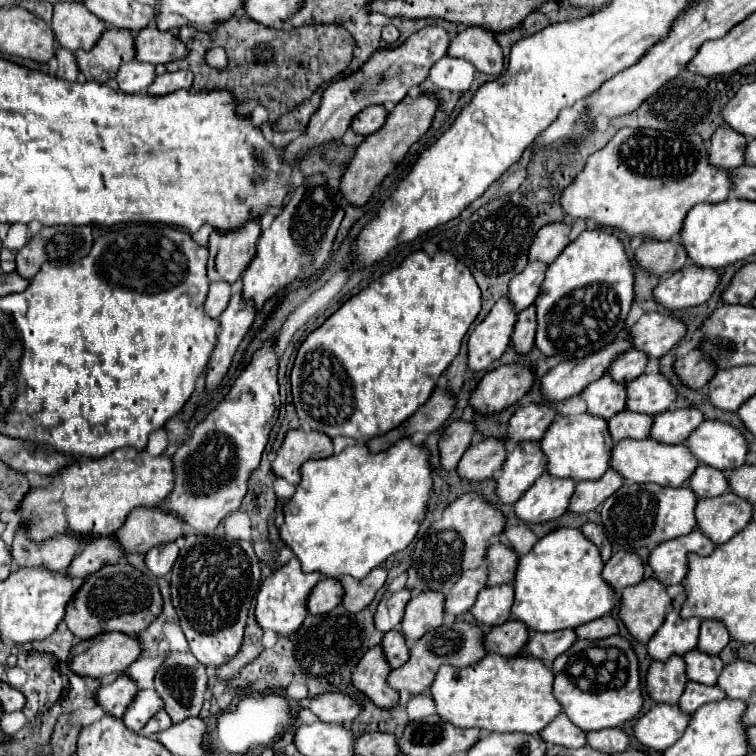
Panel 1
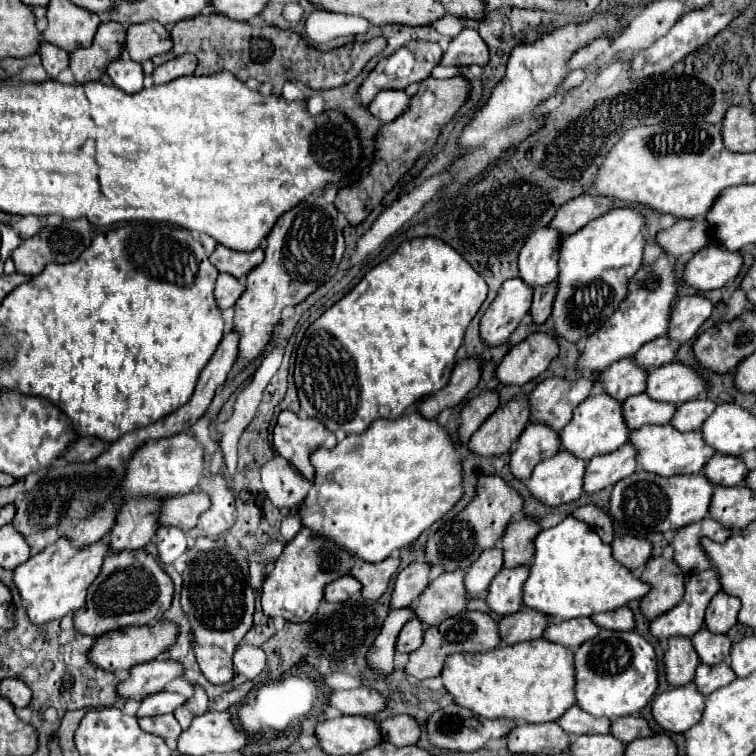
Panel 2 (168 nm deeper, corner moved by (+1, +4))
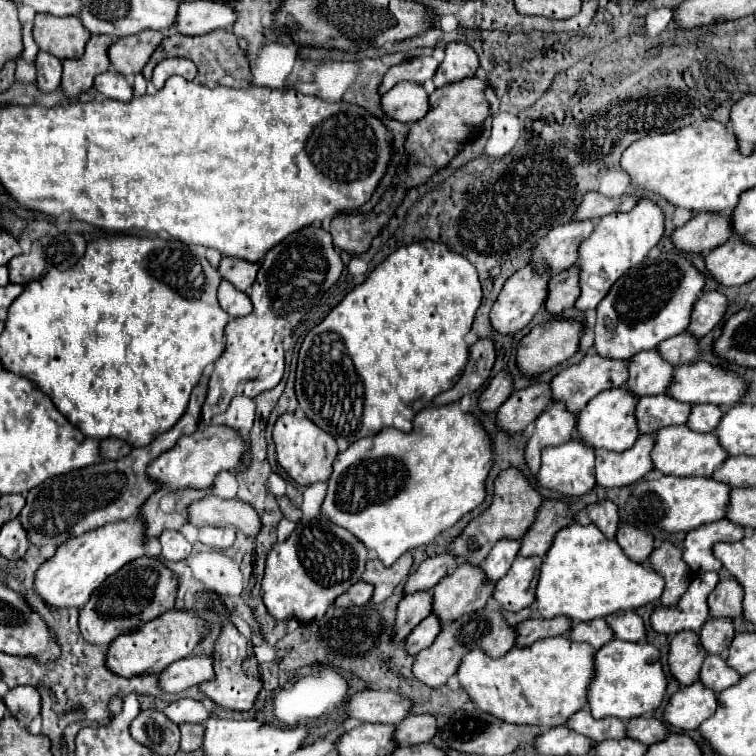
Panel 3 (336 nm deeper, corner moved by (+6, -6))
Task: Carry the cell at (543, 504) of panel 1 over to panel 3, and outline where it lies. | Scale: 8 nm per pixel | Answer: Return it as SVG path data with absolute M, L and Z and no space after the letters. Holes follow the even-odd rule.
M572 436L568 442L560 444L560 446L546 446L542 450L542 468L538 472L538 482L544 488L550 490L558 490L564 496L572 498L572 496L582 496L588 490L594 488L596 478L594 478L594 448L584 444L578 436Z

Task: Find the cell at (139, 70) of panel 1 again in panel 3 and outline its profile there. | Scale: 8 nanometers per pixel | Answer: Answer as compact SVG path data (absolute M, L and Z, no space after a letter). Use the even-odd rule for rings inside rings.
M114 70L98 74L94 78L94 88L100 94L104 94L106 98L110 98L110 100L122 100L122 102L126 102L126 100L132 98L132 86L130 86L130 82L124 76L120 76L118 72L114 72Z

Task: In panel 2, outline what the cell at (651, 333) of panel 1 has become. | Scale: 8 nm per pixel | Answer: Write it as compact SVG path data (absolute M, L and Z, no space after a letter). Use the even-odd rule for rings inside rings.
M685 296L671 306L667 338L673 344L683 344L697 334L701 324L711 316L713 304L701 296Z

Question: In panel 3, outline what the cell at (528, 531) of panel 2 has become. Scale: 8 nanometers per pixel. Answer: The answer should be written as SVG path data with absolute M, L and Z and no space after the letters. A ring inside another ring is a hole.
M546 500L536 516L532 528L522 536L522 556L544 556L558 530L574 522L574 514L570 512L570 504L562 500Z

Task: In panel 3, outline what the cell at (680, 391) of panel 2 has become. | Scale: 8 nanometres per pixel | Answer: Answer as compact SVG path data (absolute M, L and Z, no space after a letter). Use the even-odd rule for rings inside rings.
M698 360L698 362L676 368L670 392L666 394L690 404L718 404L718 406L730 408L738 404L746 396L746 392L748 392L748 382L740 374L732 370L724 370L720 366L712 366L710 362L704 362L704 360Z

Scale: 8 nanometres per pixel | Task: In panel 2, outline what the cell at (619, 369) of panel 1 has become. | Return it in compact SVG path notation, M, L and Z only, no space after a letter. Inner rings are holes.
M659 336L647 344L643 344L643 348L639 348L639 352L633 354L633 360L639 368L643 370L651 370L651 368L659 368L667 362L671 362L677 354L677 348L667 340L667 336Z

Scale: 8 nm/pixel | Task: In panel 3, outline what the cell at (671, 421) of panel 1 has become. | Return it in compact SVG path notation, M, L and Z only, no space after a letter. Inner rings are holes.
M698 404L692 408L692 414L688 418L688 428L694 432L712 432L712 430L716 430L722 414L724 412L720 406Z

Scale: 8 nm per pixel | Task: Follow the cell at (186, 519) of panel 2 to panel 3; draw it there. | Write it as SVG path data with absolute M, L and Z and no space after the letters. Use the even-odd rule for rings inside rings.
M208 494L202 502L190 506L190 524L196 526L234 526L246 536L258 536L260 516L252 504L242 500L224 500Z

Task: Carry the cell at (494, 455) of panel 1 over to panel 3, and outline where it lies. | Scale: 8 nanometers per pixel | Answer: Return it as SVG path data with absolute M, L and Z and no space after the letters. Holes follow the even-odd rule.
M534 382L532 386L512 392L512 396L498 410L500 428L506 432L524 430L552 402L550 392L550 382Z

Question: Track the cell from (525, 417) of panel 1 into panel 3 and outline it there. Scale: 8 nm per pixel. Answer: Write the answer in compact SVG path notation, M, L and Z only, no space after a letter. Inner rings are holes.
M590 354L584 356L578 364L564 368L552 380L552 392L554 392L554 400L566 400L570 412L578 412L602 390L624 386L626 378L628 378L628 360L614 360L614 358L604 358L600 354Z

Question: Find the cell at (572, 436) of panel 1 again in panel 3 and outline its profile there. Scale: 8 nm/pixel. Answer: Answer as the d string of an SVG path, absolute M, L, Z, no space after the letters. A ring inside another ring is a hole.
M614 388L614 390L600 392L580 412L580 416L578 416L578 436L586 444L596 446L596 450L606 448L606 450L622 452L630 446L634 446L634 442L640 436L638 424L636 424L636 404L638 404L638 398L626 388Z

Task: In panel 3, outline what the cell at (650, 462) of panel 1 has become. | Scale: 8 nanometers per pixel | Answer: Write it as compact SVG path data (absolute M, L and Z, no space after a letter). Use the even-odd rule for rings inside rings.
M686 424L682 426L666 426L656 434L656 446L652 450L654 468L662 474L672 476L712 476L714 470L728 458L728 452L720 446L718 436L714 432L694 432Z

